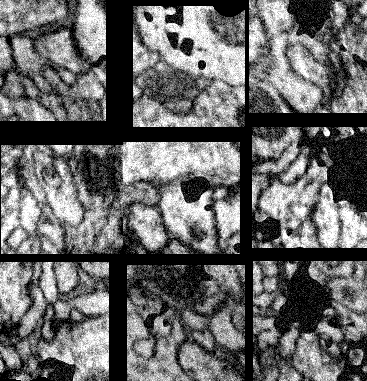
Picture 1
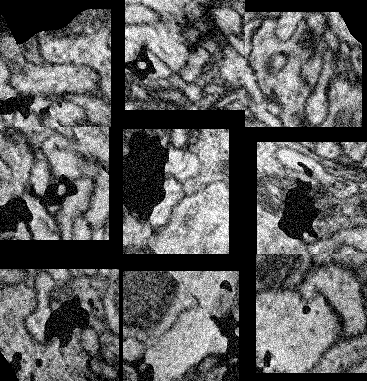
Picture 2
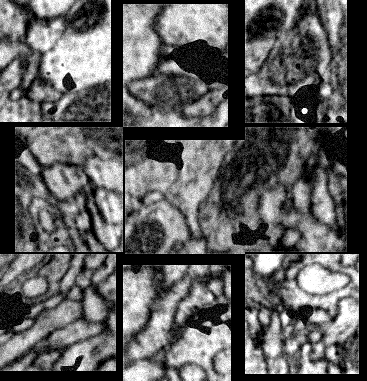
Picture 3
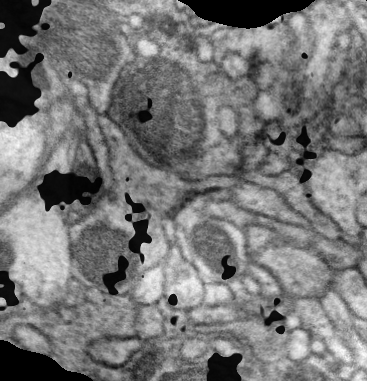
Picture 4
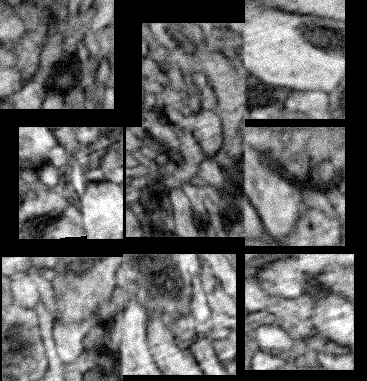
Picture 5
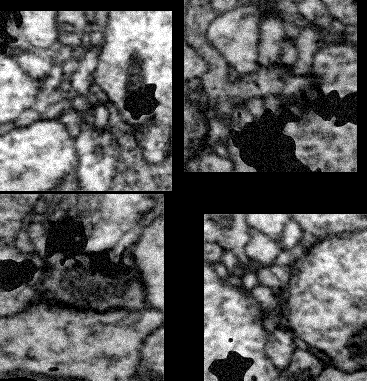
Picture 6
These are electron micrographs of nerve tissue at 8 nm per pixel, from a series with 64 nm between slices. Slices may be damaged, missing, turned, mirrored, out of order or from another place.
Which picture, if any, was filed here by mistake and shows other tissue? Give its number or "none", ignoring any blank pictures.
6

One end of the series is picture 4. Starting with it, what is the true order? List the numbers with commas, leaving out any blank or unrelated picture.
4, 3, 2, 1, 5

